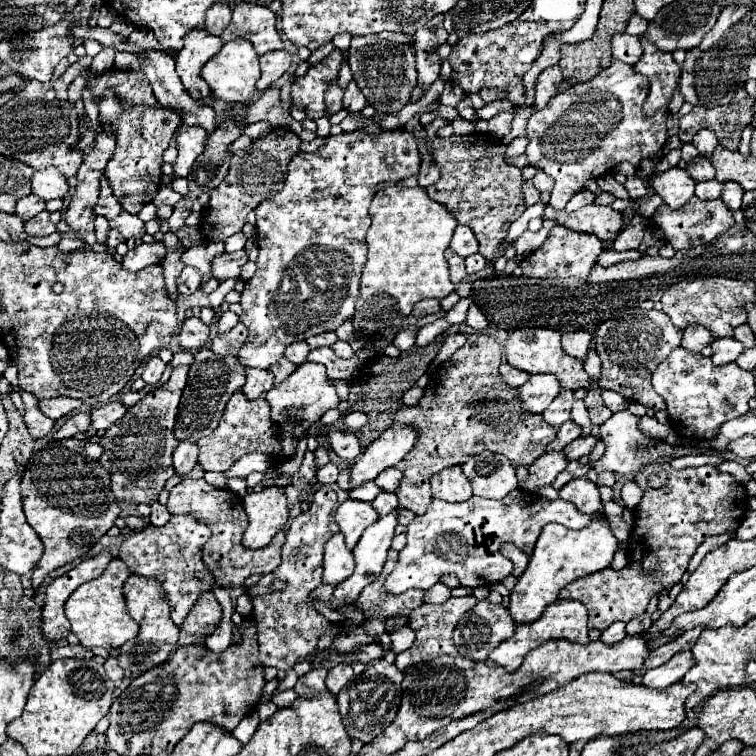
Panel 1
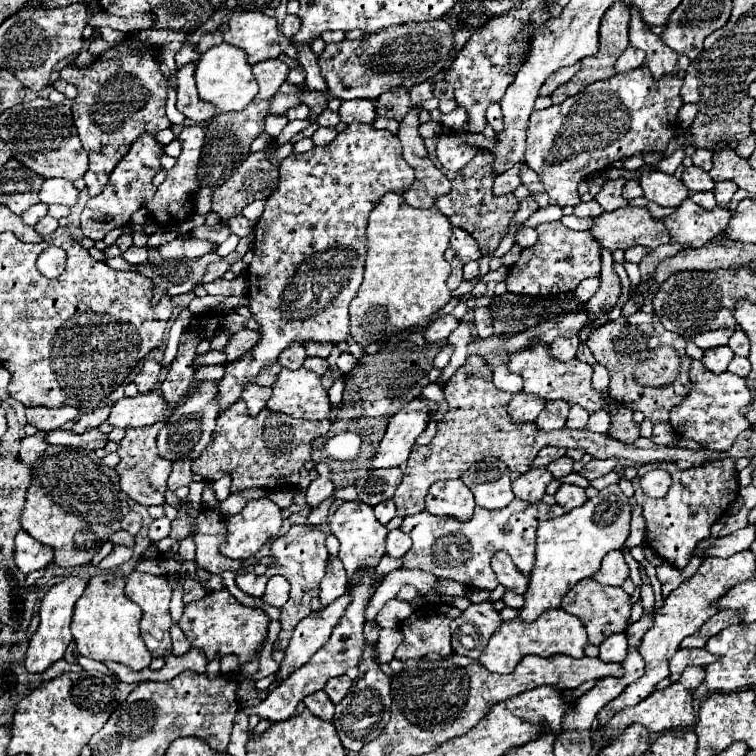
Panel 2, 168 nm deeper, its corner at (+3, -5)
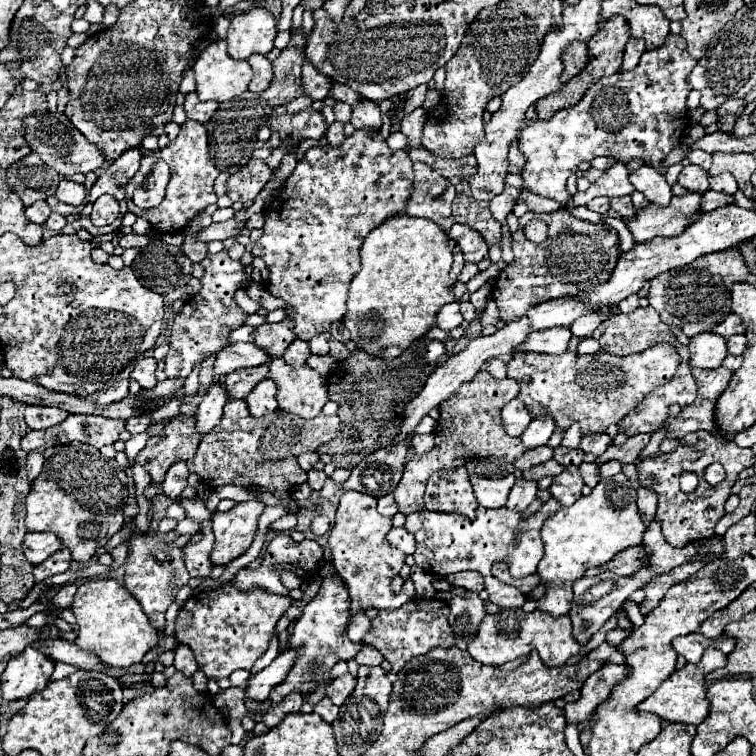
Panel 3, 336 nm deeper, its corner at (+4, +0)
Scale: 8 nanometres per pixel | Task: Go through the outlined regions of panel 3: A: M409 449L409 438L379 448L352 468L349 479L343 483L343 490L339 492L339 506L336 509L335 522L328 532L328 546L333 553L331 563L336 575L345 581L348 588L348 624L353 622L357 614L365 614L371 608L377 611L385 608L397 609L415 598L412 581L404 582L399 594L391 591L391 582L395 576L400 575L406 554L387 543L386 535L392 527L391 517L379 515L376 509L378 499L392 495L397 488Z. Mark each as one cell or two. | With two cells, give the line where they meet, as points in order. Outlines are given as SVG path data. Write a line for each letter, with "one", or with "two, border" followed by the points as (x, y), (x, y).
A: two, border (343, 490), (361, 491), (377, 499)

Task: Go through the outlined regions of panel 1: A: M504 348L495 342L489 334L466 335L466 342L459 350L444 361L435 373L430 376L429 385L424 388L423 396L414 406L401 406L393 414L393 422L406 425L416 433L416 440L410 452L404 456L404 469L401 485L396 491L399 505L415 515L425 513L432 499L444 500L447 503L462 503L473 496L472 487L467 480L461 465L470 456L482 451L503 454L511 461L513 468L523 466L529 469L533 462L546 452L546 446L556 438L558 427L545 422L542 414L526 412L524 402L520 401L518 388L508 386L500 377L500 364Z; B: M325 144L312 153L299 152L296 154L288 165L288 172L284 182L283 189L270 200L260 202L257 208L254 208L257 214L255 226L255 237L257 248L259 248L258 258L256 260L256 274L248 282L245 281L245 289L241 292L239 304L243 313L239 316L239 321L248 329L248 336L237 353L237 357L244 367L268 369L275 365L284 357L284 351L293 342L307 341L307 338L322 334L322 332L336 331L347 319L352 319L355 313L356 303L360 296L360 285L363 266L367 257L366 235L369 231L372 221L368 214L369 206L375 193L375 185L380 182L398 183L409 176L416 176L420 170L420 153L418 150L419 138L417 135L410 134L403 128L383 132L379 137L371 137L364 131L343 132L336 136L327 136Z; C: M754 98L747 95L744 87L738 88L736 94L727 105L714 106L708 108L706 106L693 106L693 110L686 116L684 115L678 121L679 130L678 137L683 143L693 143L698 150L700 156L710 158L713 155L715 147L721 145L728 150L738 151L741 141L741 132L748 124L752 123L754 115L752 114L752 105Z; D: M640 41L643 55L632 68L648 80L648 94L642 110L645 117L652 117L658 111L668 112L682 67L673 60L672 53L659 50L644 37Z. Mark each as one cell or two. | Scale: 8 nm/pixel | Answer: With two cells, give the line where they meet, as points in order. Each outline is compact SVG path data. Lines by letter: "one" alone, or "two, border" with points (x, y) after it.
A: two, border (460, 465), (449, 465), (441, 469), (429, 480), (432, 498)
B: one
C: two, border (692, 141), (691, 139), (701, 129), (707, 127), (714, 133), (719, 144)
D: one

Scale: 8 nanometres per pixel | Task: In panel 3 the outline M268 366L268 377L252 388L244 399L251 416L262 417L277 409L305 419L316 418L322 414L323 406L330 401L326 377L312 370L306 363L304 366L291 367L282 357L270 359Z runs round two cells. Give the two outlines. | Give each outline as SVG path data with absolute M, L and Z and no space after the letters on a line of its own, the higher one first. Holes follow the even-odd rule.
M282 357L270 359L268 366L268 377L277 385L278 409L305 419L322 414L323 406L330 401L326 377L306 363L291 367Z
M269 377L252 388L244 399L251 416L262 417L278 409L277 385Z

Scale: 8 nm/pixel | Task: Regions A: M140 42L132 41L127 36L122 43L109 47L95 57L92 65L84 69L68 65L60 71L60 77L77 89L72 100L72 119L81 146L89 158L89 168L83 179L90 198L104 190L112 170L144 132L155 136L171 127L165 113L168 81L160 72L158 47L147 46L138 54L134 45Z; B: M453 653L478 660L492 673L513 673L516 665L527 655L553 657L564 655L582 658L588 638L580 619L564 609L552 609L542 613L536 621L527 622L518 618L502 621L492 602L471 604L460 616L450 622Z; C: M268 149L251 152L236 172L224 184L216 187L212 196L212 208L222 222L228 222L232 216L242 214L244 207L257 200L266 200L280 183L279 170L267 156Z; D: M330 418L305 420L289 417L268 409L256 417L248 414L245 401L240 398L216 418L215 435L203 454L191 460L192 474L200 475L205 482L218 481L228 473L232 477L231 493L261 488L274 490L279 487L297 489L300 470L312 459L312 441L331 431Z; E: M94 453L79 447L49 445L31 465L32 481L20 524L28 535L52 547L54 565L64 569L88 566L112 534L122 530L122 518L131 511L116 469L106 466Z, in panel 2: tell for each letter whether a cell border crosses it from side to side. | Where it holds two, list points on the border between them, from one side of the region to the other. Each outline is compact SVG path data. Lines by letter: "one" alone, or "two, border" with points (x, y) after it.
A: one
B: two, border (502, 621), (484, 645), (477, 659)
C: one
D: one
E: one

